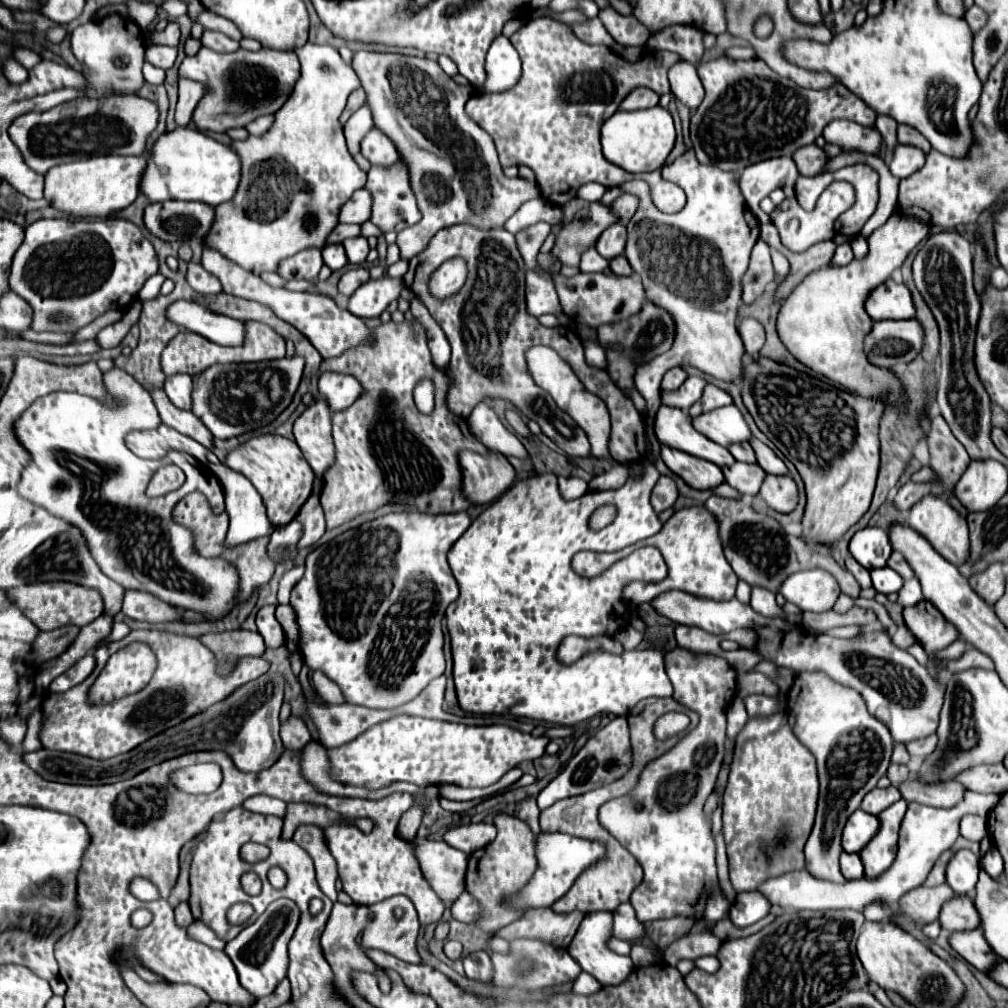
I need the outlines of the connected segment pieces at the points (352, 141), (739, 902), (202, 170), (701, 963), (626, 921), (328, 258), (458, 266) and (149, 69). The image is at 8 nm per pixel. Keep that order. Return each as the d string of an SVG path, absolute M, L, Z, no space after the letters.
M367 106L359 108L345 124L345 138L347 138L347 148L349 152L355 156L359 152L359 144L363 140L363 136L373 128L373 120L371 120L371 110Z
M739 892L735 896L735 902L733 906L729 908L729 920L739 926L739 928L745 928L745 926L751 926L755 924L757 920L765 918L769 914L769 900L761 894L761 892Z
M175 128L161 134L149 152L147 172L143 172L143 194L149 202L199 200L217 206L235 196L239 174L239 156L229 146L215 142L199 130Z
M701 956L695 960L695 966L705 972L715 972L719 968L719 960L717 960L717 956Z
M623 902L613 912L613 934L621 936L621 940L631 940L645 934L643 924L635 918L635 910L629 902Z
M329 244L323 248L323 260L331 270L339 270L347 264L347 256L345 256L345 248L343 244Z
M461 258L449 260L439 270L433 272L433 276L429 280L429 292L435 298L455 296L455 292L459 292L459 288L463 288L465 278L467 278L467 262L463 262Z
M145 64L145 66L143 66L143 76L145 76L145 80L147 80L149 84L163 84L163 80L165 80L165 70L155 68L155 66L151 66L151 64Z

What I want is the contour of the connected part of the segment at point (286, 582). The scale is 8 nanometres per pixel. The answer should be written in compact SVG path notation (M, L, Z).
M295 566L295 568L291 568L289 572L283 574L283 578L281 578L281 582L279 582L279 592L277 592L279 604L289 604L291 588L299 582L301 576L303 576L303 566Z

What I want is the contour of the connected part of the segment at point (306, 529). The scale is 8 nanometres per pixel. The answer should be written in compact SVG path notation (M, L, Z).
M315 494L309 496L309 500L303 504L303 508L297 514L297 520L303 526L303 536L299 540L299 548L313 546L325 532L325 518L323 508L319 504L319 498Z

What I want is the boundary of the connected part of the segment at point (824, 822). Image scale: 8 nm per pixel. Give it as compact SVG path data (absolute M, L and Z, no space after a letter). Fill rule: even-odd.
M799 672L793 680L791 692L787 692L787 712L795 716L793 734L801 744L805 744L811 754L817 758L817 772L819 772L819 804L817 804L817 818L813 832L805 844L805 860L807 870L813 876L819 876L823 880L833 882L845 882L841 870L839 870L839 856L843 852L841 848L841 832L847 822L847 818L859 808L863 796L877 786L877 780L885 776L889 768L889 760L893 754L895 740L891 732L867 712L865 700L859 696L859 692L835 684L831 678L823 676L823 672Z

